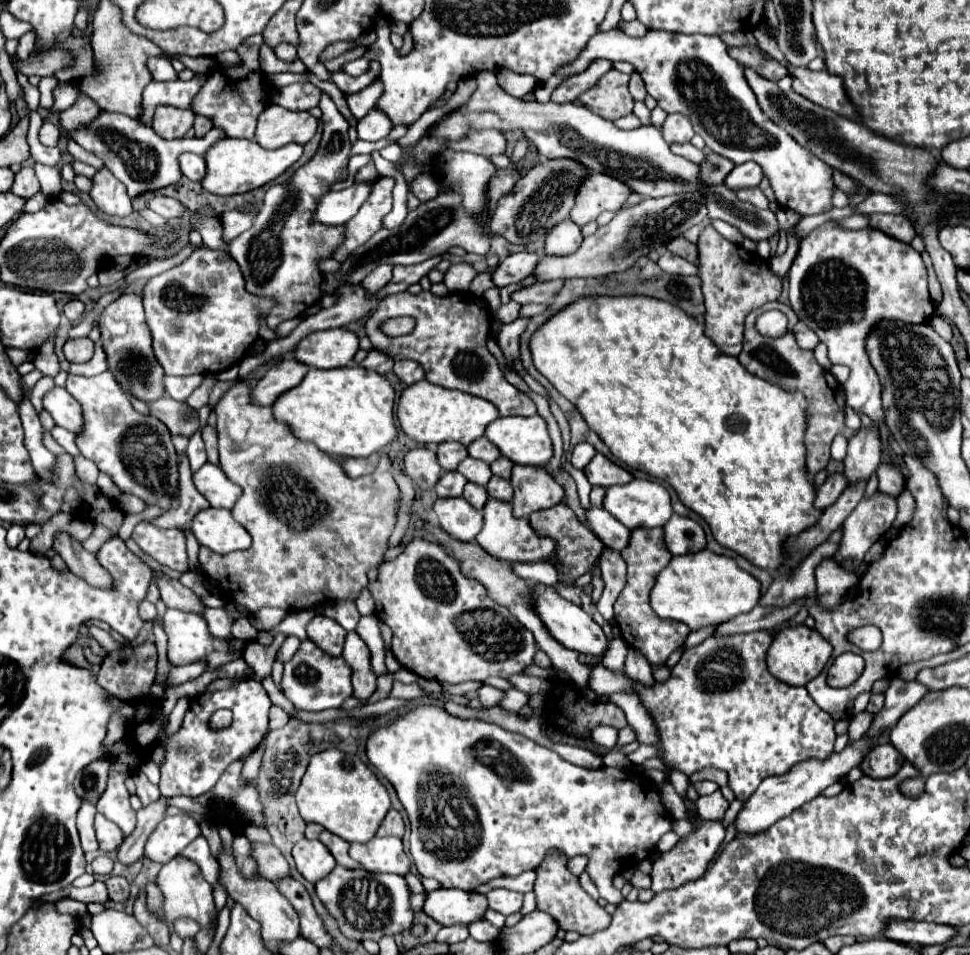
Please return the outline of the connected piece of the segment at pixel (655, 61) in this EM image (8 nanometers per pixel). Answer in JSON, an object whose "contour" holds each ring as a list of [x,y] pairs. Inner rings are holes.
{"contour":[[[612,29],[608,33],[594,35],[588,41],[588,45],[584,47],[584,51],[572,63],[558,67],[554,71],[554,75],[556,77],[578,75],[584,69],[588,69],[590,61],[594,61],[598,57],[604,57],[610,61],[632,63],[634,69],[642,75],[648,95],[652,95],[658,101],[658,107],[662,107],[666,113],[682,113],[684,117],[688,117],[696,135],[700,135],[704,139],[706,147],[712,153],[724,155],[730,161],[734,161],[736,165],[740,165],[744,161],[756,161],[764,169],[764,175],[768,177],[780,207],[790,209],[794,213],[800,213],[802,217],[826,213],[826,209],[834,207],[832,195],[836,191],[836,185],[832,179],[832,167],[828,167],[824,161],[816,159],[810,151],[800,147],[790,135],[786,135],[786,131],[782,127],[778,127],[776,123],[772,123],[764,115],[764,111],[758,107],[754,91],[750,89],[750,85],[744,77],[744,65],[740,65],[738,61],[734,61],[728,55],[728,47],[718,35],[700,35],[700,33],[698,35],[684,35],[684,33],[668,33],[668,31],[648,29],[644,37],[628,37],[622,31]]]}

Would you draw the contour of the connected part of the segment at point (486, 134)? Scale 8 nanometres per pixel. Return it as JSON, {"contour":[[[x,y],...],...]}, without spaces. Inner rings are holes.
{"contour":[[[480,131],[476,135],[468,135],[468,139],[462,139],[460,143],[448,143],[448,147],[456,151],[474,151],[492,157],[506,153],[506,139],[500,131]]]}

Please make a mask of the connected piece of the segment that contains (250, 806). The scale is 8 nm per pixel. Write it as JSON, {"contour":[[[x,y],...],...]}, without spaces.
{"contour":[[[238,759],[232,765],[228,765],[226,771],[220,775],[216,787],[194,797],[196,803],[200,803],[202,807],[206,807],[210,811],[212,819],[222,819],[230,827],[232,833],[244,831],[246,823],[240,821],[240,813],[246,813],[250,825],[256,825],[256,827],[262,827],[262,829],[266,827],[266,817],[264,817],[264,811],[262,811],[264,807],[262,807],[262,801],[260,801],[260,793],[258,793],[254,781],[242,781],[242,763],[244,763],[244,759]]]}

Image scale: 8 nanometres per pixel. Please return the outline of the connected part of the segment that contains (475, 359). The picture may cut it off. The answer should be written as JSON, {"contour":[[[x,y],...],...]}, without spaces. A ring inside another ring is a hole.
{"contour":[[[404,291],[400,295],[392,295],[380,301],[376,313],[372,313],[366,321],[366,333],[374,347],[382,353],[388,353],[394,361],[412,359],[420,363],[430,383],[484,397],[486,401],[498,407],[502,417],[536,415],[534,401],[504,379],[498,361],[486,347],[490,319],[492,317],[486,301],[482,297],[472,297],[470,293],[452,293],[446,297],[436,297],[430,291],[422,291],[420,295],[410,295],[408,291]],[[396,315],[414,317],[414,331],[402,337],[388,337],[386,333],[382,333],[380,325],[386,319],[394,319]]]}

